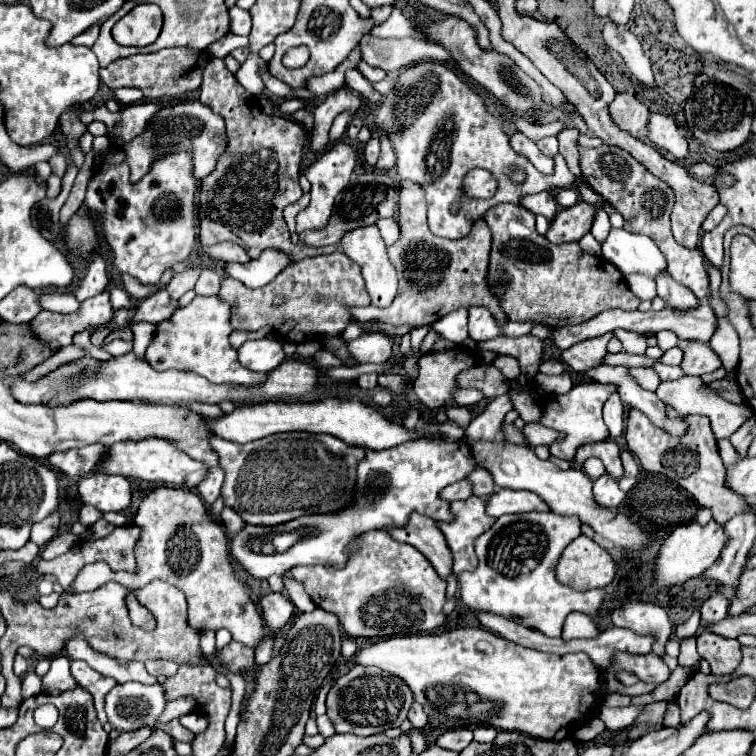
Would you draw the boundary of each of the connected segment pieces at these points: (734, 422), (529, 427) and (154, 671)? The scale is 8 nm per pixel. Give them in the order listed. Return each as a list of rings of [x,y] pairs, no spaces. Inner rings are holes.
[[[682,376],[678,380],[672,380],[672,382],[662,382],[660,388],[656,390],[658,398],[664,402],[664,404],[670,404],[676,408],[676,412],[680,414],[702,414],[702,416],[708,416],[712,420],[712,430],[714,430],[714,436],[720,440],[724,436],[732,436],[748,418],[754,416],[754,412],[744,404],[734,404],[734,402],[728,402],[724,400],[720,394],[716,394],[716,390],[706,384],[702,378],[692,378],[692,376]]]
[[[536,422],[526,424],[526,426],[522,428],[522,434],[524,434],[526,442],[528,442],[532,448],[538,446],[538,444],[550,446],[554,440],[558,440],[558,438],[562,436],[560,432],[554,432],[554,430],[546,428],[546,426],[542,426],[542,424],[536,424]]]
[[[148,660],[146,670],[152,676],[174,676],[176,670],[178,670],[178,664],[164,662],[164,660]]]

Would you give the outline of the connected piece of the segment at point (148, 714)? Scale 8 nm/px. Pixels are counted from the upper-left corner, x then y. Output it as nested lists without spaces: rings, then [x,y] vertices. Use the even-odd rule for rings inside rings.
[[[126,682],[108,692],[106,714],[108,722],[118,732],[134,732],[136,728],[154,730],[166,704],[162,684],[144,686],[140,682]]]

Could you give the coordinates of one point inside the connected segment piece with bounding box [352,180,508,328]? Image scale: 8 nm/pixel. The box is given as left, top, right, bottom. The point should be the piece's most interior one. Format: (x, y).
(436, 276)

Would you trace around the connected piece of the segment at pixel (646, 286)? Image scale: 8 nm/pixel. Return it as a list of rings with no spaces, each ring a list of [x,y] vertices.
[[[634,272],[634,274],[628,274],[626,276],[626,282],[628,286],[632,288],[632,292],[636,296],[640,296],[640,300],[652,300],[656,296],[656,284],[654,284],[654,278],[646,276],[646,274],[640,274],[640,272]]]

